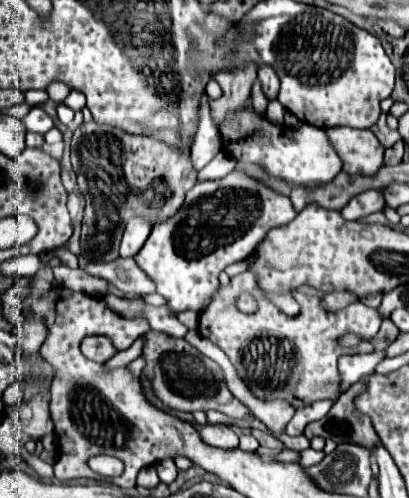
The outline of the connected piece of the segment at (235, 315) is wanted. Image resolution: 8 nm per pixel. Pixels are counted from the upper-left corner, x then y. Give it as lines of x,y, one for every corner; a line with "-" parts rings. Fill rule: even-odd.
239,273
231,277
227,287
219,285
209,305
199,313
199,333
225,351
229,361
235,365
239,377
247,383
257,399
285,399
293,409
303,409
321,399
337,401
341,395
341,375
337,369
337,359
341,355
371,353
375,349
373,345
341,349
335,341
337,335
361,333
365,339
373,339
379,333
383,317
377,309
371,309
361,301
353,301
339,311
327,311
321,307
321,301
315,295
307,295
295,289
293,297
301,303
301,313
297,317
285,315
273,305
269,297
263,295
255,273
-
241,291
249,291
255,295
255,299
259,301
257,313
245,315
233,307
235,295

